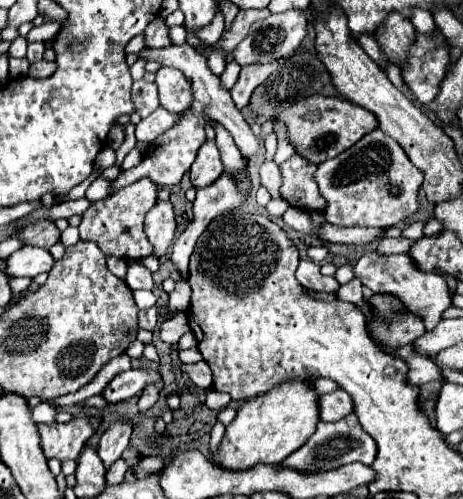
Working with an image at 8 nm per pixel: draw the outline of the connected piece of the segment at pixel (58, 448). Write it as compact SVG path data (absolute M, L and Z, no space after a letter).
M77 414L67 424L55 424L55 426L39 424L39 434L45 456L63 462L63 460L77 460L81 448L95 434L95 430L91 428L87 414Z

